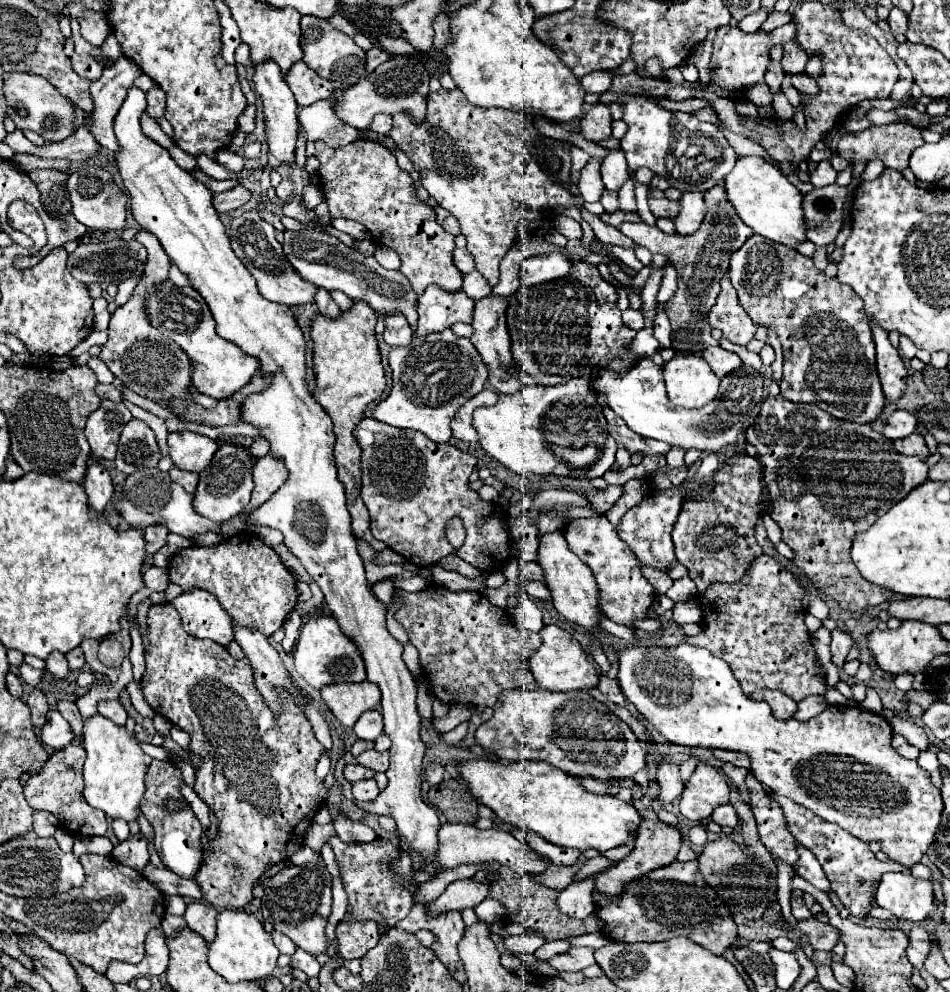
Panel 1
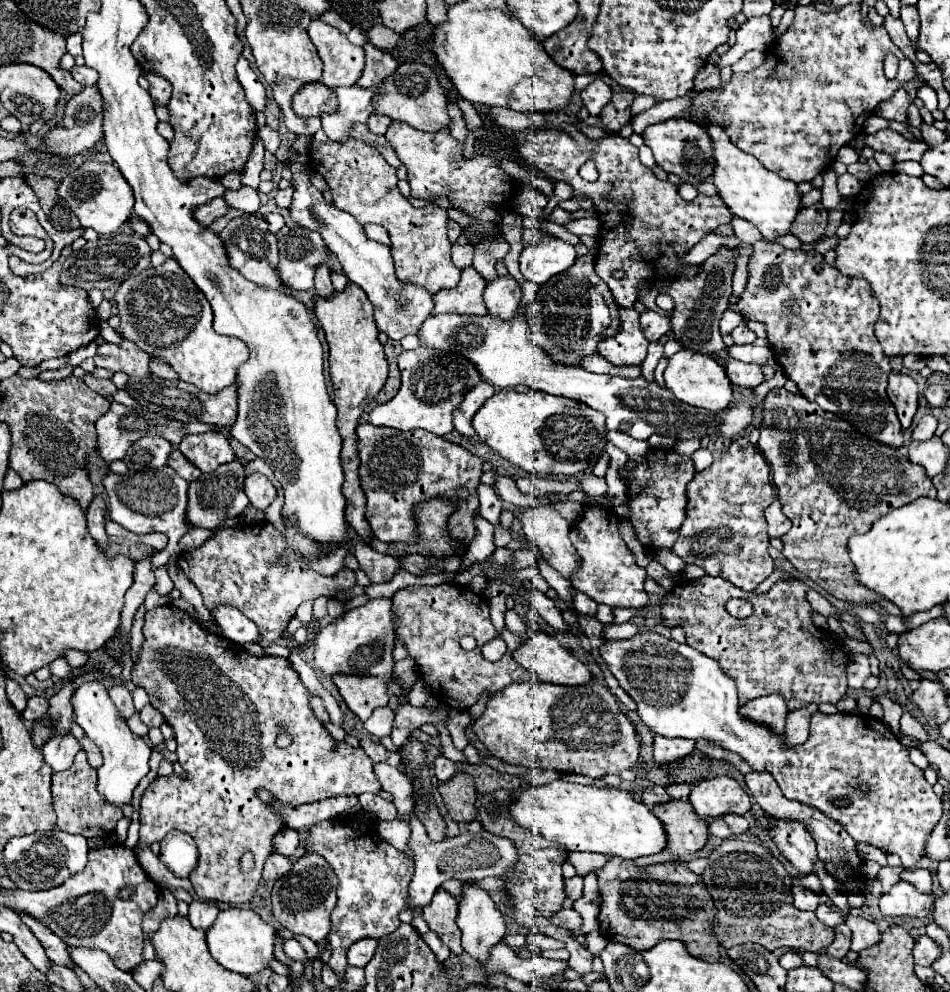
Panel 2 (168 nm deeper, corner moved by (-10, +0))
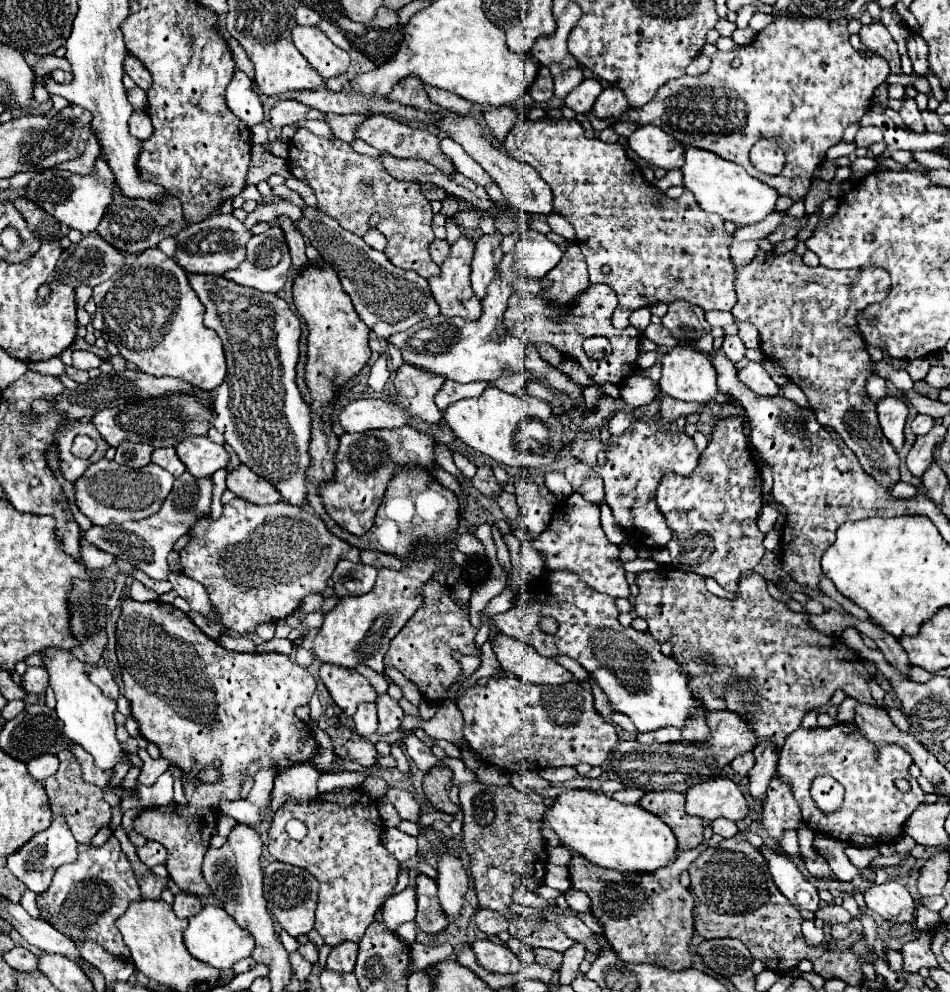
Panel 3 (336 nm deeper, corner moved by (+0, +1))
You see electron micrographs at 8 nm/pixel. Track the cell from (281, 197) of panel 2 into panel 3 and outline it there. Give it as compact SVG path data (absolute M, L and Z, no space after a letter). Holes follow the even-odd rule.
M274 199L274 201L270 201L270 203L266 203L266 205L258 205L258 207L246 217L244 225L250 229L254 223L260 223L260 221L270 223L272 219L276 219L276 217L280 217L280 215L286 215L286 217L290 217L290 219L296 223L296 219L302 217L300 213L302 213L300 207L292 205L288 199Z

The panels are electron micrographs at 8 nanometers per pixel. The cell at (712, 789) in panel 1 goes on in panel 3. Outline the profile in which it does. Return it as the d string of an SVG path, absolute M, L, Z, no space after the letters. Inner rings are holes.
M716 777L686 791L686 811L688 815L696 815L706 821L714 821L718 817L738 821L746 817L748 805L732 779Z

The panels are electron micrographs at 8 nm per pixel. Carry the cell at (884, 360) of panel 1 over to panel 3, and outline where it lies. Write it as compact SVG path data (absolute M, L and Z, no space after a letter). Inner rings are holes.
M886 395L878 401L876 411L884 435L896 447L896 451L900 451L904 443L904 423L908 417L908 403L902 397Z

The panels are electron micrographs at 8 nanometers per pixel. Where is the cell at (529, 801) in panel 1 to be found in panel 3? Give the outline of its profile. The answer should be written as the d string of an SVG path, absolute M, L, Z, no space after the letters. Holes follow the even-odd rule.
M572 789L556 795L540 823L550 827L562 845L578 851L598 867L616 871L656 871L676 855L676 837L662 819L640 805L618 803L600 791Z

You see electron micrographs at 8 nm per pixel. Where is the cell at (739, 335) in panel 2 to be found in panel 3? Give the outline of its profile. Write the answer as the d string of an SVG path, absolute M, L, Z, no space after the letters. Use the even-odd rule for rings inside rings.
M734 335L734 337L724 337L724 345L722 345L722 351L726 353L726 357L730 359L730 361L740 361L742 357L744 357L744 353L746 353L746 347L744 347L744 343L742 343L742 339L738 337L738 335Z

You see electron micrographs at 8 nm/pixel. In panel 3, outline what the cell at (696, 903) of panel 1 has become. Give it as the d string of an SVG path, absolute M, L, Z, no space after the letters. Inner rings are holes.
M700 844L692 851L678 853L668 867L654 873L620 873L596 867L582 855L574 855L568 869L574 889L586 891L592 899L592 913L604 925L604 937L628 963L660 963L668 969L680 971L692 965L692 937L694 937L694 901L688 889L678 881L680 873L688 869L708 846Z

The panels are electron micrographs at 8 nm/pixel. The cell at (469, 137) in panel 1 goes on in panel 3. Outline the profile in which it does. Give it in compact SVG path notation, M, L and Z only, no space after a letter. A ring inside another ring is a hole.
M370 115L370 117L360 125L360 129L356 131L356 137L362 139L362 141L366 141L368 145L376 147L378 151L390 153L390 155L394 155L394 157L398 157L398 159L422 159L422 161L434 165L436 169L440 169L440 171L446 173L446 175L458 173L458 169L454 167L454 163L442 153L442 149L440 149L440 139L438 139L434 133L426 131L426 129L410 127L410 125L400 123L400 121L396 121L396 119L392 119L392 117L386 117L386 115Z

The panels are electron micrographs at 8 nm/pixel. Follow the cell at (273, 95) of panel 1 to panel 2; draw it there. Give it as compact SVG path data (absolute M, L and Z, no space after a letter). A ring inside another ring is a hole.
M290 152L290 160L292 160L290 170L294 176L292 178L294 180L294 202L290 206L292 220L302 228L316 230L326 242L328 250L342 264L342 270L348 276L348 280L358 284L368 294L368 300L374 306L374 322L380 332L384 332L390 340L402 340L408 334L416 334L422 322L434 310L432 294L422 286L398 282L394 274L394 262L392 262L390 248L374 240L368 240L364 236L364 228L350 214L338 210L332 202L328 202L322 196L322 192L310 184L310 174L302 164L296 162L296 156L298 156L296 152Z

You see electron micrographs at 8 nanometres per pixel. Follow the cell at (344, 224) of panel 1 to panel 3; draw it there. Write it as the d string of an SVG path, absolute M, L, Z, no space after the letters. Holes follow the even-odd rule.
M374 227L364 235L364 241L366 241L370 247L380 249L380 251L386 247L386 237L384 237L380 231L376 231Z

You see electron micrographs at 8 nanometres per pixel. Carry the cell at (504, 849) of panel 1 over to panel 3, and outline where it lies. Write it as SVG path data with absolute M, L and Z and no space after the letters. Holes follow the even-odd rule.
M408 885L404 891L392 895L382 905L384 925L390 931L396 931L402 923L412 921L416 915L416 887Z

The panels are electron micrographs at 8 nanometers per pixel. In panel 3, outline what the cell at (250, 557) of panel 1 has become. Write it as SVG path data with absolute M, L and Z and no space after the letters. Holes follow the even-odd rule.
M234 499L218 521L204 517L192 527L192 541L182 549L182 571L206 587L226 629L250 635L260 623L294 613L306 595L322 593L340 559L360 563L360 551L332 535L316 513L284 501L254 505Z

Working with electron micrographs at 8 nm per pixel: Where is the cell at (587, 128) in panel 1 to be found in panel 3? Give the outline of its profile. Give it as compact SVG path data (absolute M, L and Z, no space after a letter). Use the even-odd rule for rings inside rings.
M608 87L600 93L600 97L594 103L592 113L598 119L610 119L610 117L620 117L624 111L628 111L628 101L624 93L618 87Z

